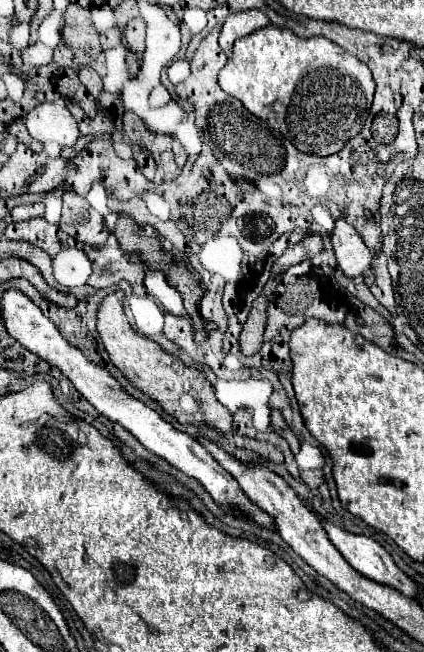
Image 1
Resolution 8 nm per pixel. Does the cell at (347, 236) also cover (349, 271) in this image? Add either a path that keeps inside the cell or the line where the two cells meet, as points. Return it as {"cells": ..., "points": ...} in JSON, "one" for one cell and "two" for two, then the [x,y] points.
{"cells":"one","points":[[356,254]]}

